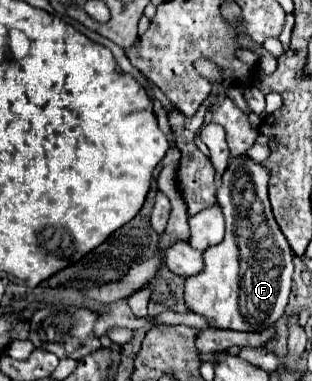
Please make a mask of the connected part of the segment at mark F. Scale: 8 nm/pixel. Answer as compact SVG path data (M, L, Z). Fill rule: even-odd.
M240 155L230 161L230 167L222 175L222 185L218 189L218 203L226 217L226 237L220 245L204 251L204 271L186 279L184 301L188 311L206 317L210 327L232 329L232 331L264 331L272 327L286 311L290 283L292 283L292 249L282 235L278 223L274 221L272 207L268 201L268 171L254 163L252 159Z

